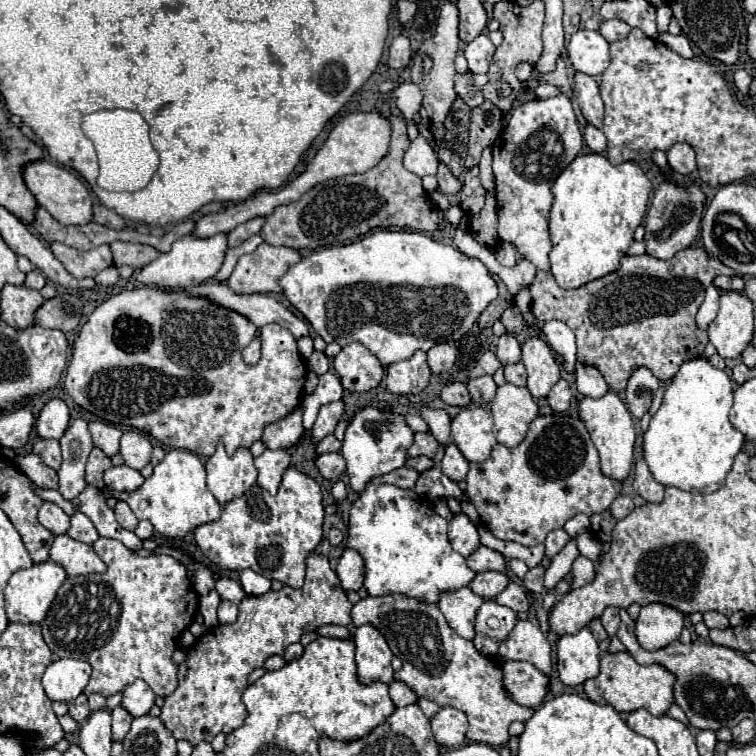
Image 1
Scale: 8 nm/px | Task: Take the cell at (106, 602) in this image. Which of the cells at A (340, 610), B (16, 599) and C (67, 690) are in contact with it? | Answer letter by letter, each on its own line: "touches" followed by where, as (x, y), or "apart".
A: touches (177, 682)
B: touches (53, 600)
C: touches (82, 660)

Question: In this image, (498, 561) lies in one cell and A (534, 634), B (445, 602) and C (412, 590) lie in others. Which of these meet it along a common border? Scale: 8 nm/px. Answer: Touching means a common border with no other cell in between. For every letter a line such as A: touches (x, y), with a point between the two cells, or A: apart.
A: apart
B: apart
C: touches (469, 566)

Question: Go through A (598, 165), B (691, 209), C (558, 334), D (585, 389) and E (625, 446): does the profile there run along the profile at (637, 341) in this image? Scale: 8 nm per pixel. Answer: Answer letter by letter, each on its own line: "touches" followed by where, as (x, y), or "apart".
A: touches (587, 282)
B: touches (668, 258)
C: touches (570, 330)
D: touches (600, 374)
E: touches (616, 392)

